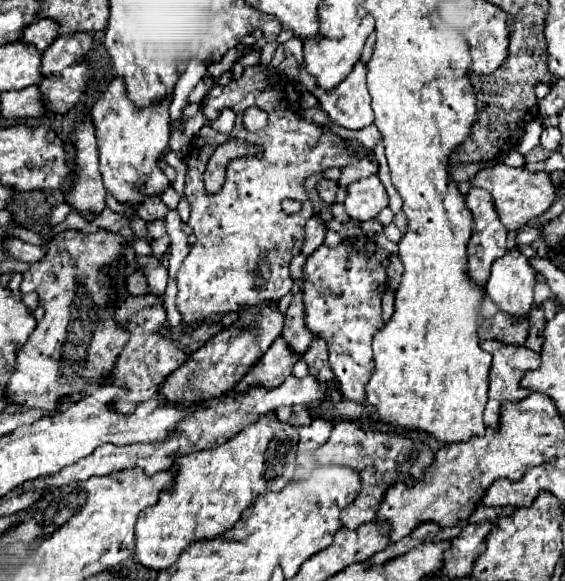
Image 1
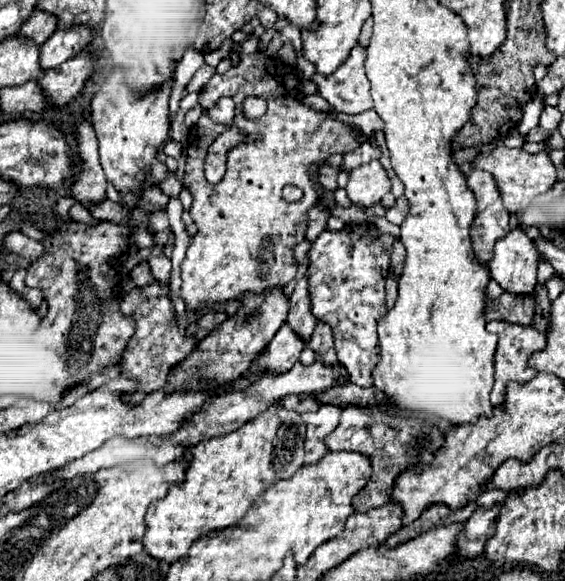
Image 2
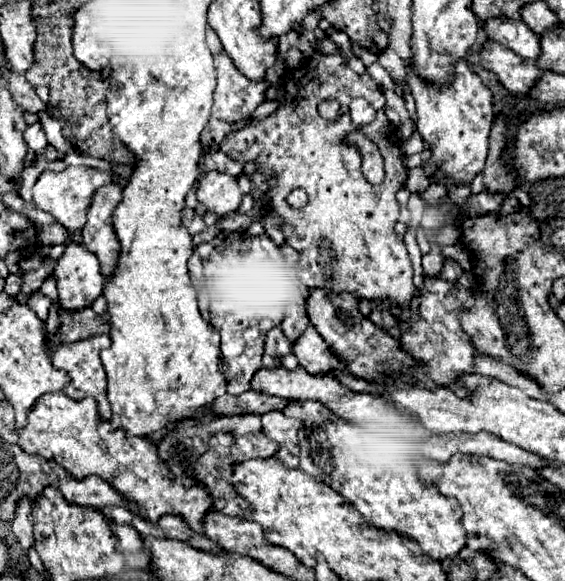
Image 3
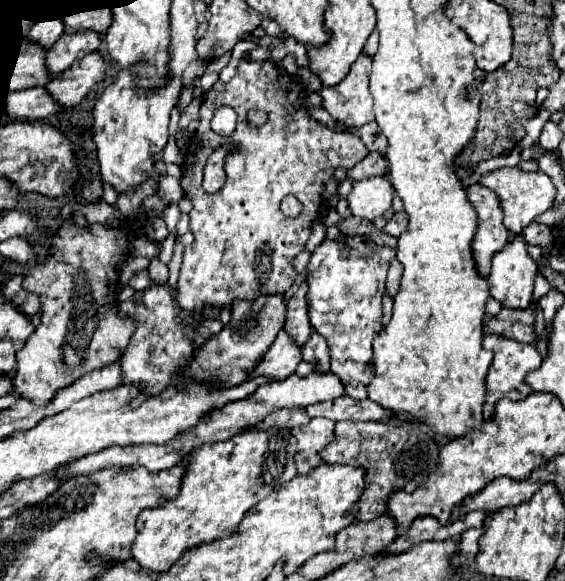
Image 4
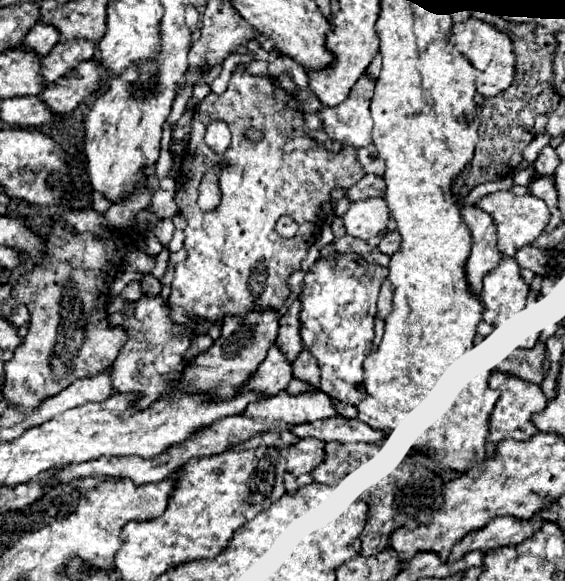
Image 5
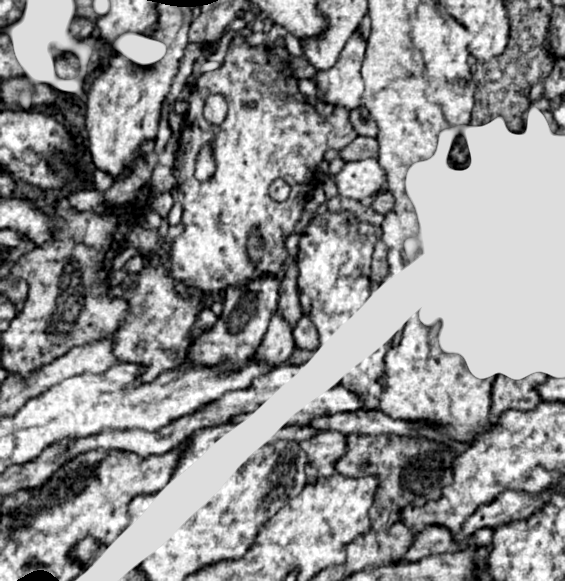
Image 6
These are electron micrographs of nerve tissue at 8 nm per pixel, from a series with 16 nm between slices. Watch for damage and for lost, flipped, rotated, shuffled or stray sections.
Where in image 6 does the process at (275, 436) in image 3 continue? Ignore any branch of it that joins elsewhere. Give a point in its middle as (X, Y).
(323, 450)

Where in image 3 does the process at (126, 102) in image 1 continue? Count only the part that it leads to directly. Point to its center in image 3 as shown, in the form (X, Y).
(454, 120)

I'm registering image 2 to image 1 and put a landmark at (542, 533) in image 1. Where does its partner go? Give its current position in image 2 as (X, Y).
(552, 513)

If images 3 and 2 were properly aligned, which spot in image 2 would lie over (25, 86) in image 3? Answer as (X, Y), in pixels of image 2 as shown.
(557, 66)

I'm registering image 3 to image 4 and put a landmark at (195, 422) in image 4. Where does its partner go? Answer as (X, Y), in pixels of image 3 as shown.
(399, 412)

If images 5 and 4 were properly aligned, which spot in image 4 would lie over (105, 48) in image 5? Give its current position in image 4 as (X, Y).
(112, 39)

